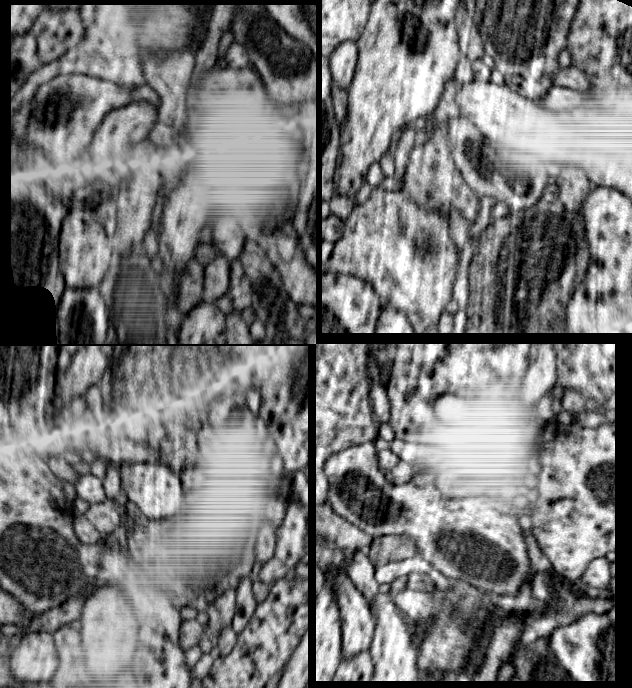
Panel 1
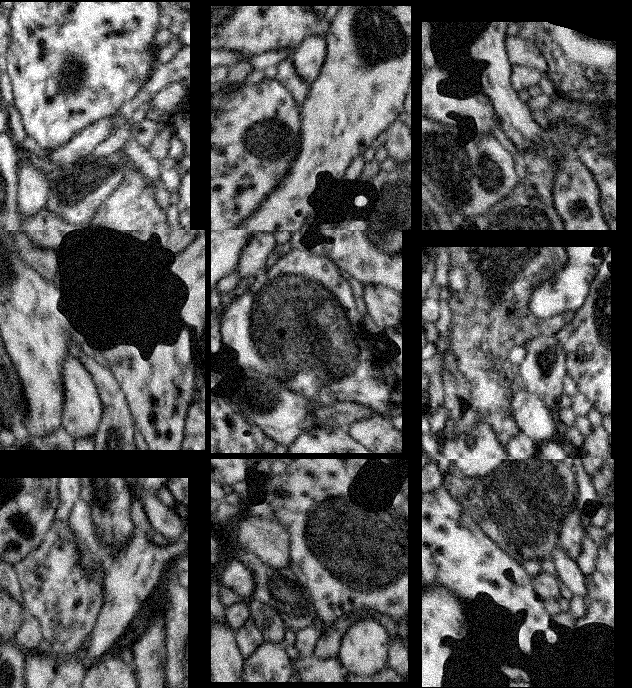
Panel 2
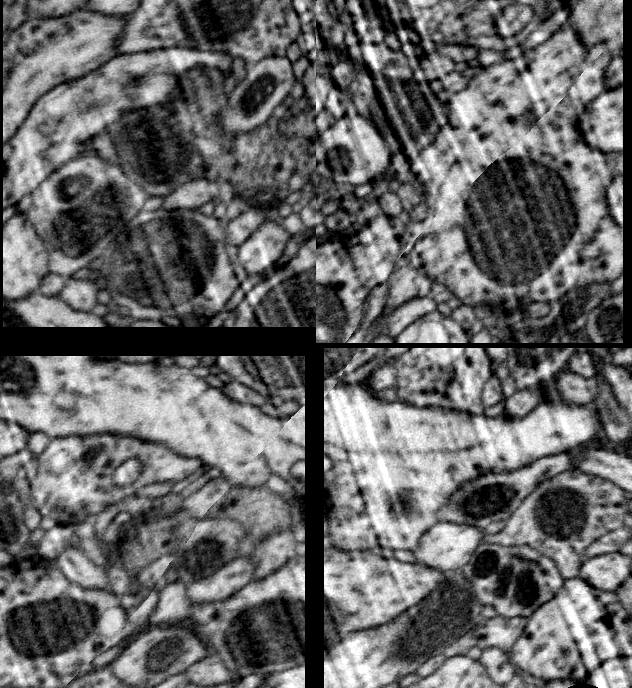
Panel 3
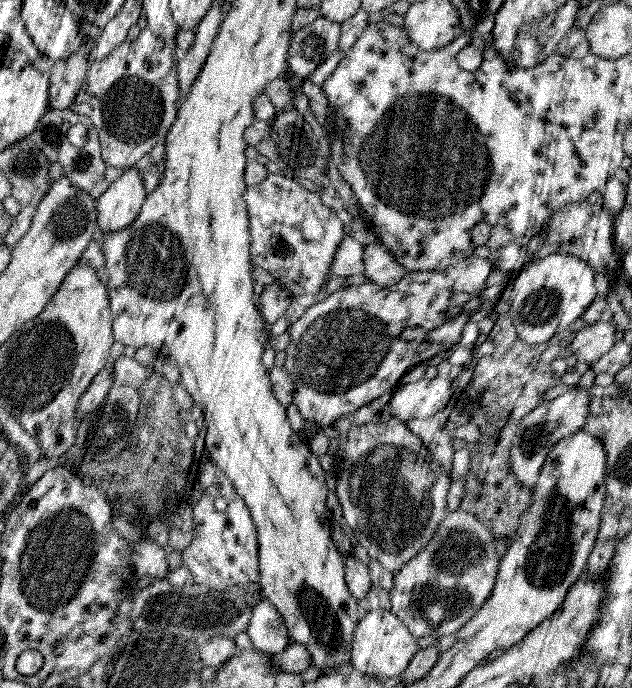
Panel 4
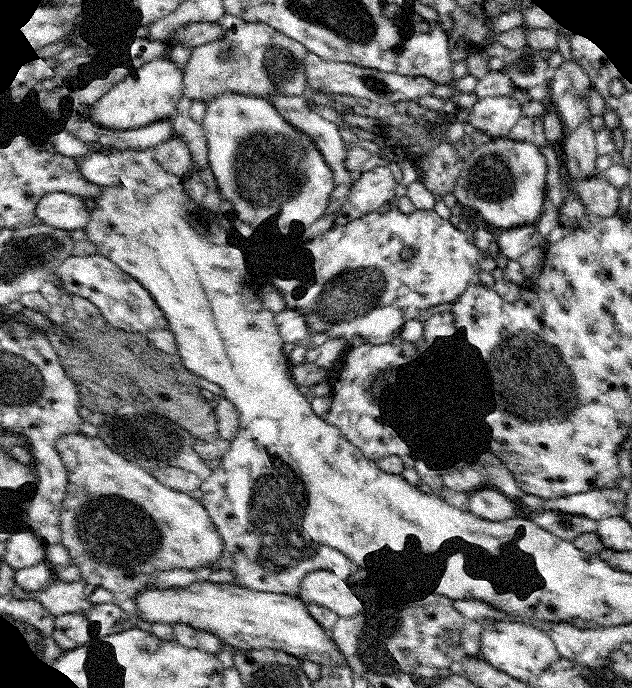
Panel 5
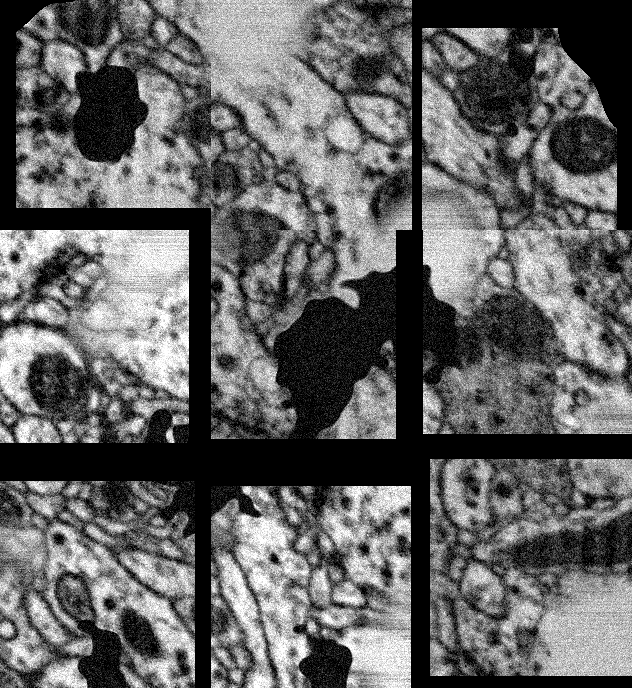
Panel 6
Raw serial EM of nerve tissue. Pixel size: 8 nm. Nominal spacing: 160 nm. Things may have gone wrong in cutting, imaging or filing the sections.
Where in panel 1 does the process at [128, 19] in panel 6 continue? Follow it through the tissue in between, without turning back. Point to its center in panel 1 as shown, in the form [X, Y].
[201, 333]

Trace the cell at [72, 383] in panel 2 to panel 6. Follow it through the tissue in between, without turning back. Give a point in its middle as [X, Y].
[385, 117]

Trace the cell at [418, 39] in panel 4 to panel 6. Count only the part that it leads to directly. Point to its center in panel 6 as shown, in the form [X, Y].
[63, 60]

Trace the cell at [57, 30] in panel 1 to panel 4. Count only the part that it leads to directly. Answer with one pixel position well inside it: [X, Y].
[131, 99]

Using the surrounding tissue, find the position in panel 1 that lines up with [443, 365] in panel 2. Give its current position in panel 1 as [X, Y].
[125, 396]

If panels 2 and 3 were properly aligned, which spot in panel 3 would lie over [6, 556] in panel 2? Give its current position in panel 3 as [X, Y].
[553, 578]

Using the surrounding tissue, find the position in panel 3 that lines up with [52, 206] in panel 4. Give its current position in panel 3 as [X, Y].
[470, 600]

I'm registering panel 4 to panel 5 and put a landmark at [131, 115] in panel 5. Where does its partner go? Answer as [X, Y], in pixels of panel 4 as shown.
[357, 637]

